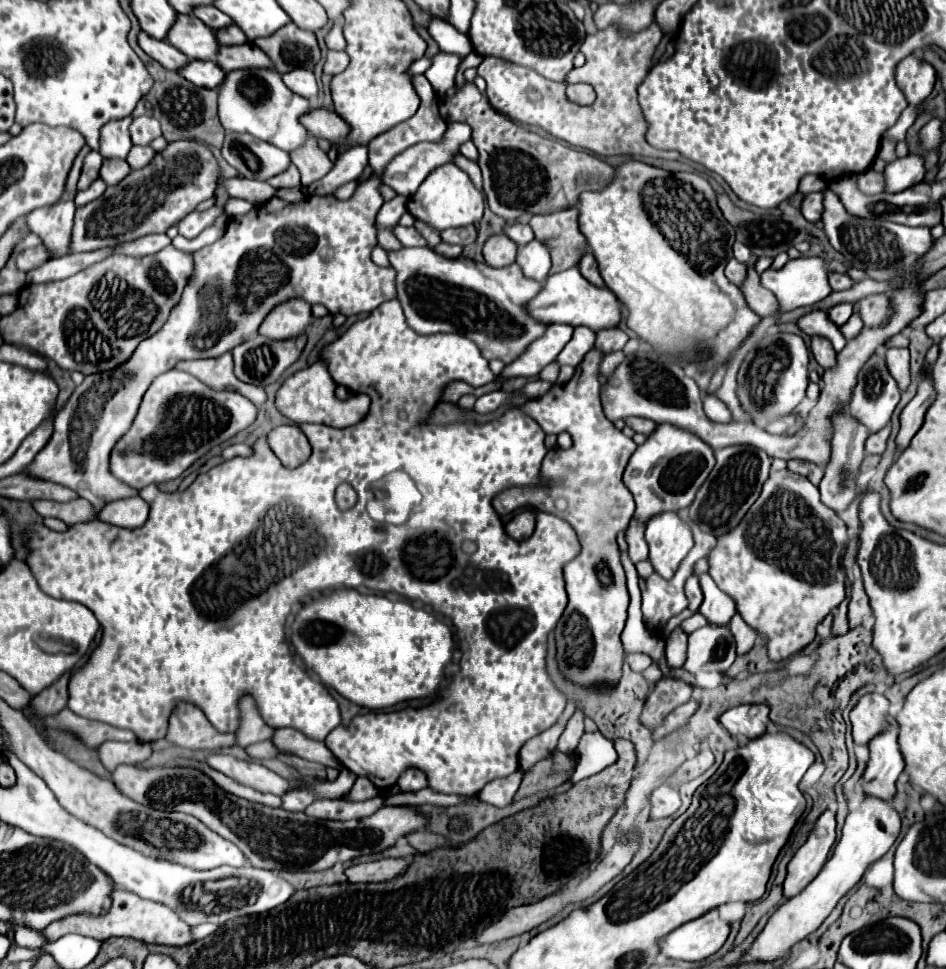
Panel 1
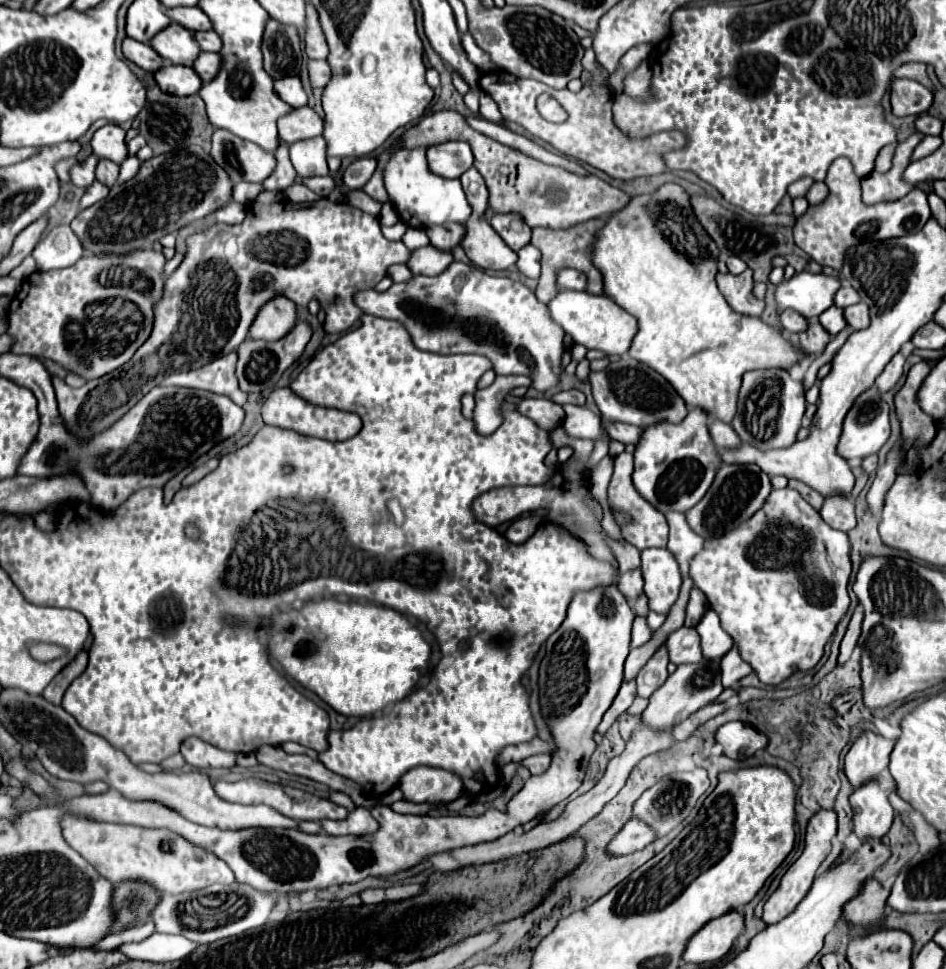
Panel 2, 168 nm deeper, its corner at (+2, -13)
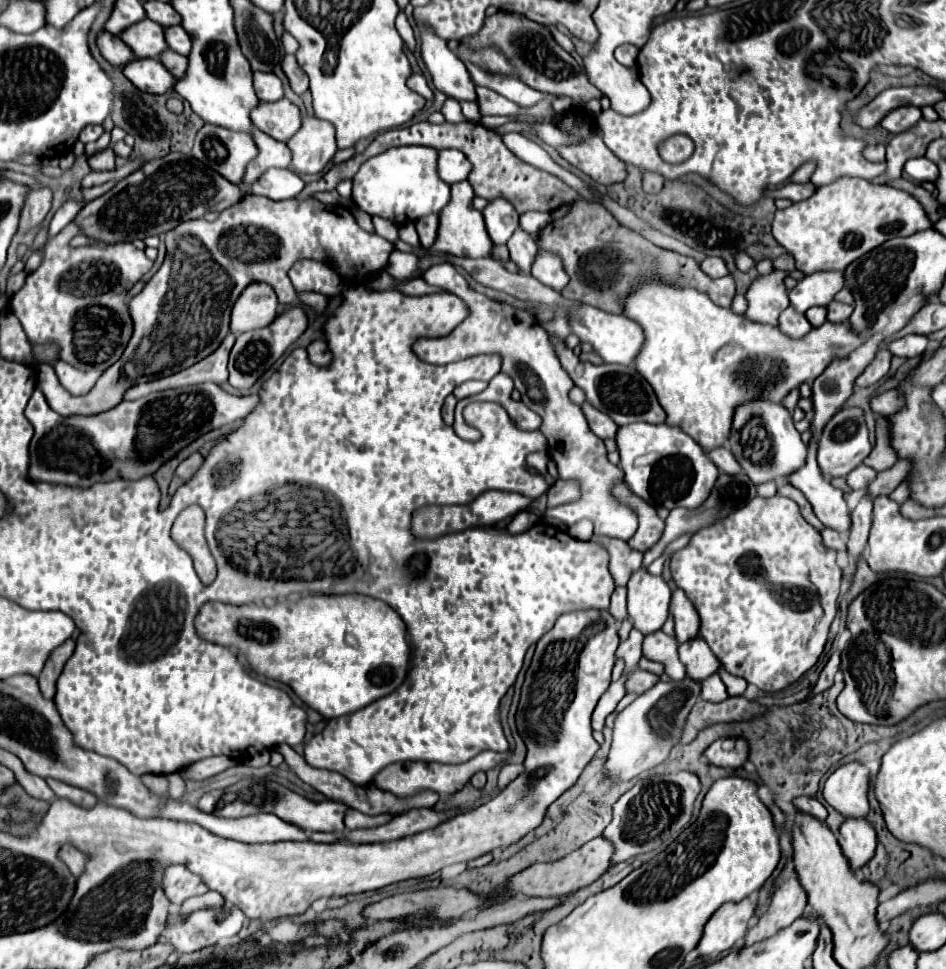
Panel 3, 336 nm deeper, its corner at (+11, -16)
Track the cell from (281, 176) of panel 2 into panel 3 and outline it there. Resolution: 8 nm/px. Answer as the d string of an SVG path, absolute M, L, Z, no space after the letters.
M257 130L253 132L253 140L259 148L259 156L255 160L249 162L249 168L245 172L245 184L253 184L255 180L259 180L269 168L287 168L289 166L289 148L283 142L273 140L271 136L267 136L265 132Z

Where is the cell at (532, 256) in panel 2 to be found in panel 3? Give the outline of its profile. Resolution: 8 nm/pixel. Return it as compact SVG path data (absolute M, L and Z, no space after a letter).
M519 228L517 236L513 236L513 240L509 240L507 248L509 248L509 258L519 266L519 270L523 274L531 274L531 264L537 256L537 244L535 244L533 236Z

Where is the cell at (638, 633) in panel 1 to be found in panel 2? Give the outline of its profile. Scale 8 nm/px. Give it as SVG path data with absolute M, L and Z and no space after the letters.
M690 409L686 419L678 425L674 423L658 423L652 427L646 427L642 431L642 441L638 441L636 451L634 451L634 487L638 493L652 503L658 511L686 511L692 509L710 489L716 471L722 465L722 457L718 457L718 449L714 447L710 433L708 433L708 415L702 409Z

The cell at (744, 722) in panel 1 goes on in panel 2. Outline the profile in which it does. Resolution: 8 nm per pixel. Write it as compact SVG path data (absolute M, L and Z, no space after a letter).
M742 721L722 725L716 733L716 741L722 745L724 755L728 755L730 759L748 759L758 749L764 749L768 745L764 733L756 731L752 725Z

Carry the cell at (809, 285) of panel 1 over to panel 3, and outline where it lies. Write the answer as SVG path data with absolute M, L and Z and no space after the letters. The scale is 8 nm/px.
M813 272L789 290L791 306L805 314L813 306L827 306L843 288L843 272Z

